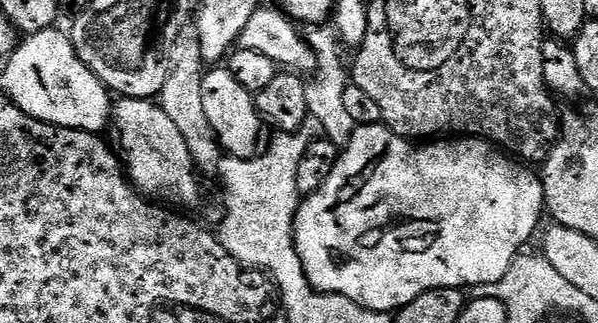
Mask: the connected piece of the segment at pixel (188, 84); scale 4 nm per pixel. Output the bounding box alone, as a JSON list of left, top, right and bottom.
[160,31,224,174]

